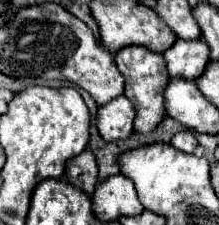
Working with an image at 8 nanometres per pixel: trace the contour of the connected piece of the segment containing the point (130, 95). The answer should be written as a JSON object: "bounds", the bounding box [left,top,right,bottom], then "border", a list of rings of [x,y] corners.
{"bounds":[113,45,169,133],"border":[[[131,45],[131,47],[123,47],[119,49],[119,53],[113,55],[115,57],[115,65],[121,71],[123,79],[125,79],[125,97],[133,103],[135,107],[135,123],[133,129],[137,133],[149,133],[157,127],[157,123],[163,119],[165,115],[165,87],[169,83],[169,73],[163,61],[163,55],[149,51],[147,47],[141,45]]]}

